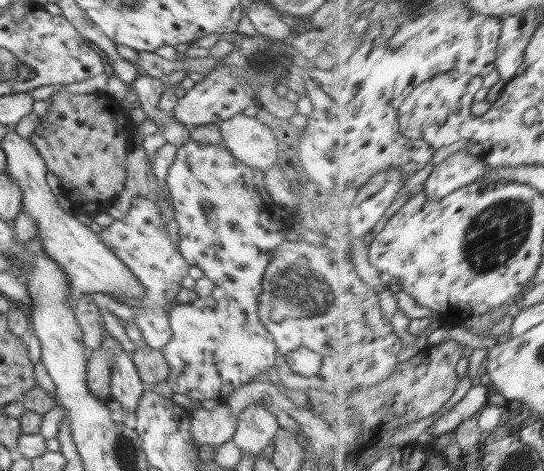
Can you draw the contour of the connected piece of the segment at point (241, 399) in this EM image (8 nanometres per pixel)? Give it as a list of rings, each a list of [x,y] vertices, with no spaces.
[[[251,382],[235,389],[226,399],[227,405],[235,417],[238,416],[247,405],[263,405],[271,414],[287,413],[297,406],[285,397],[272,384],[263,382]]]

